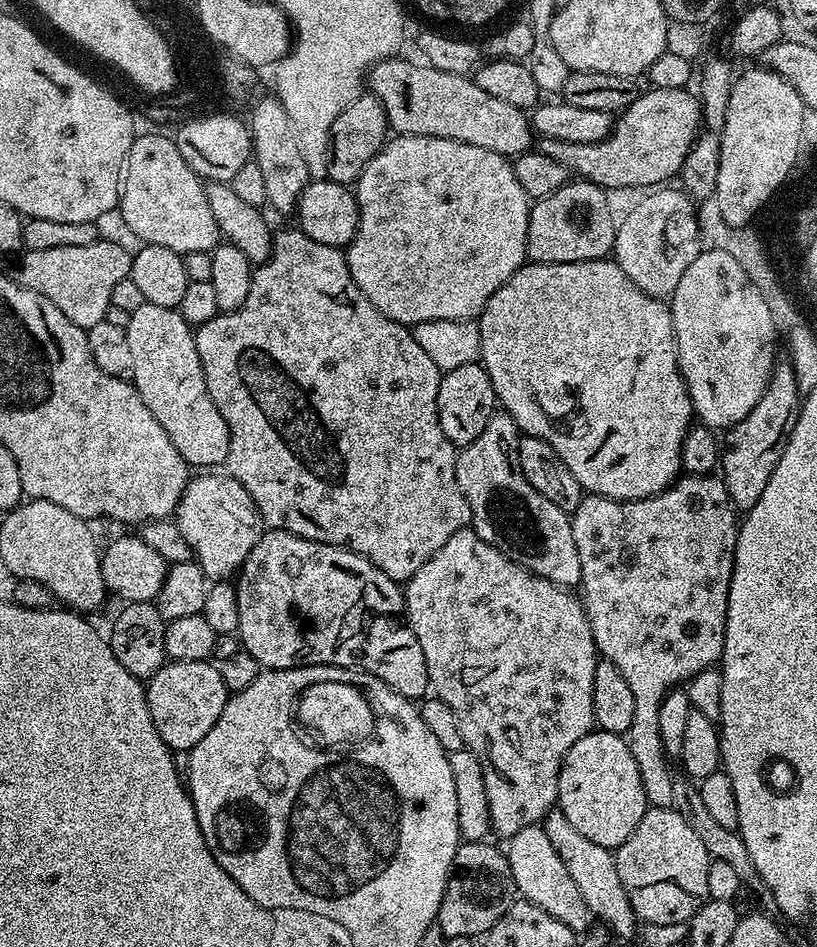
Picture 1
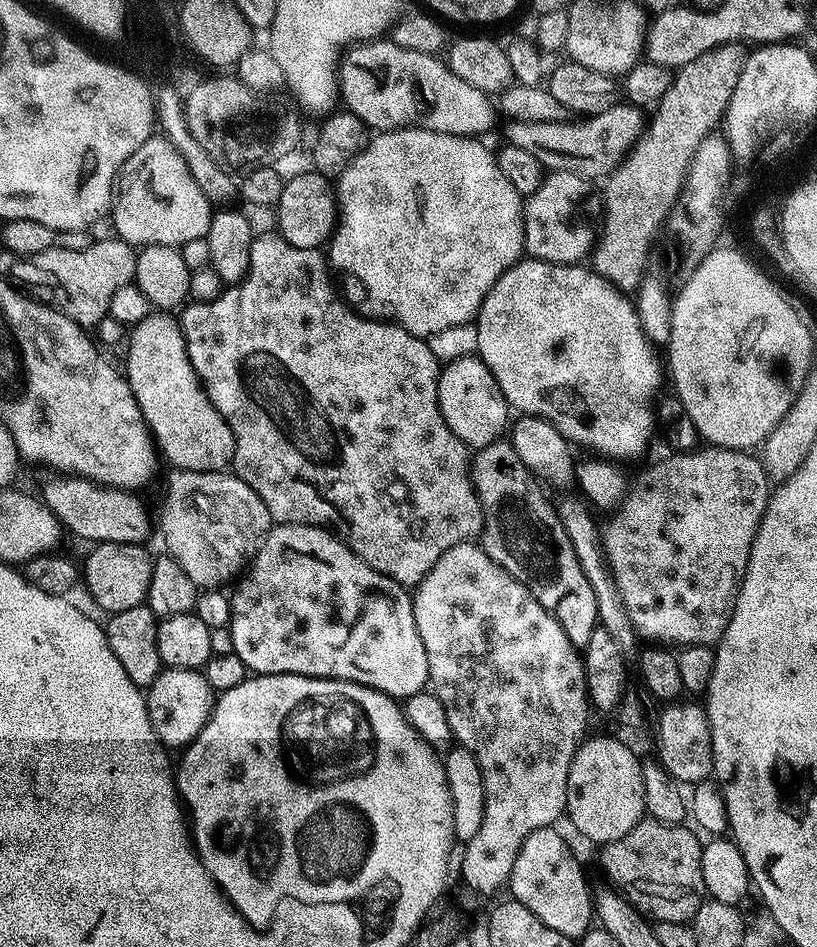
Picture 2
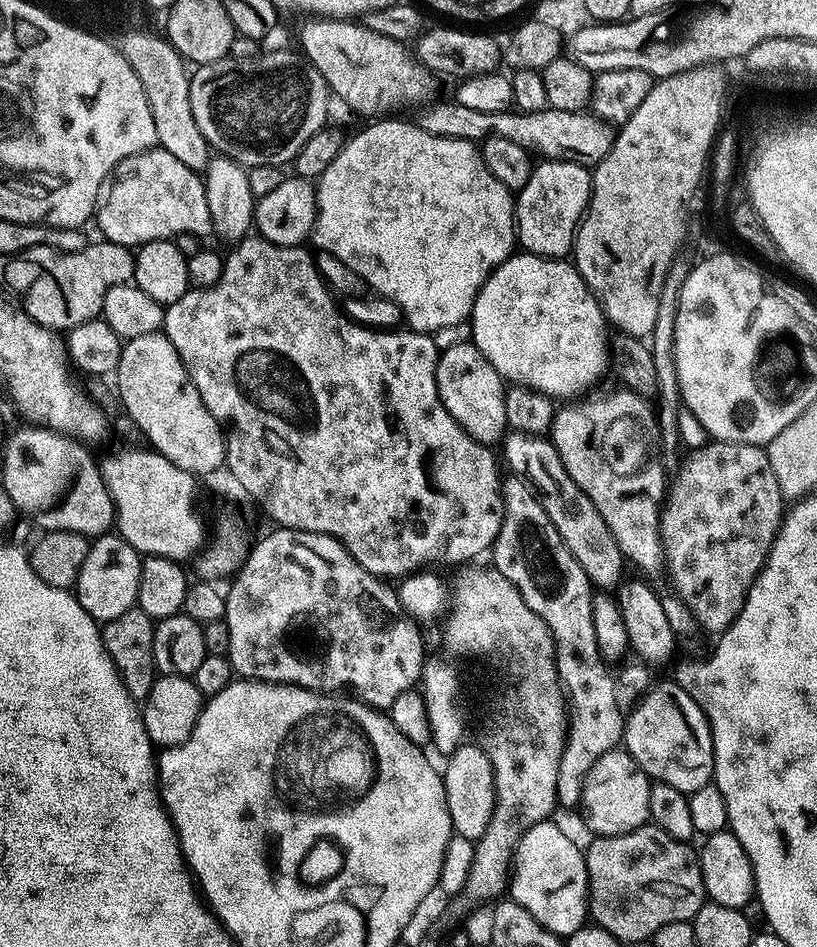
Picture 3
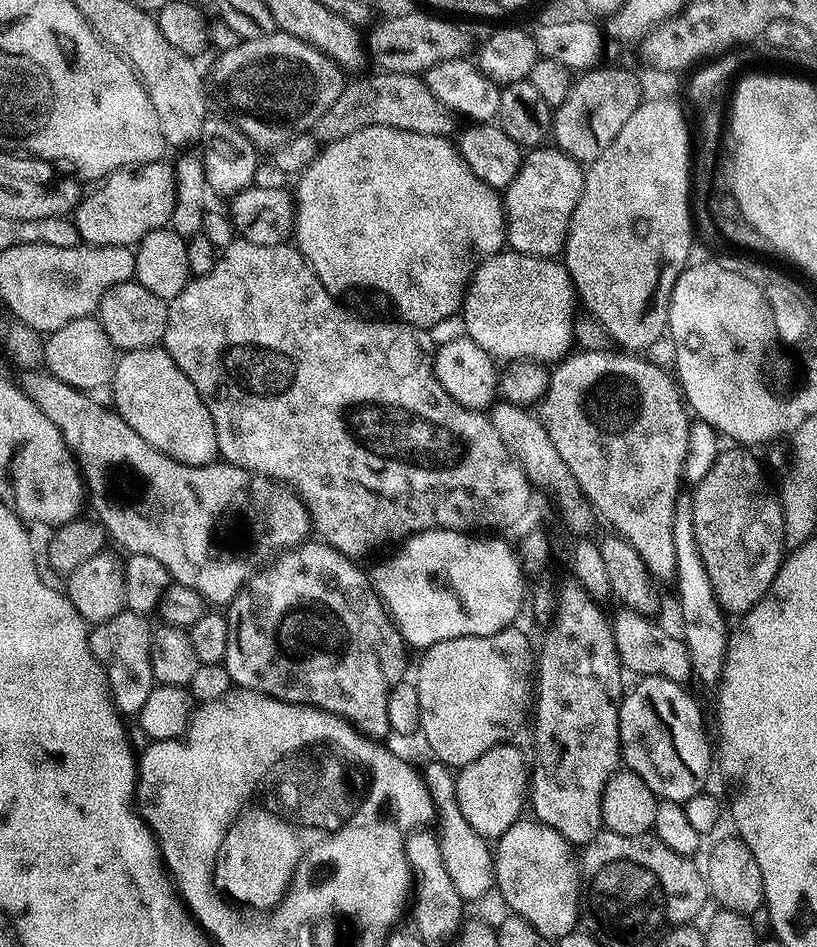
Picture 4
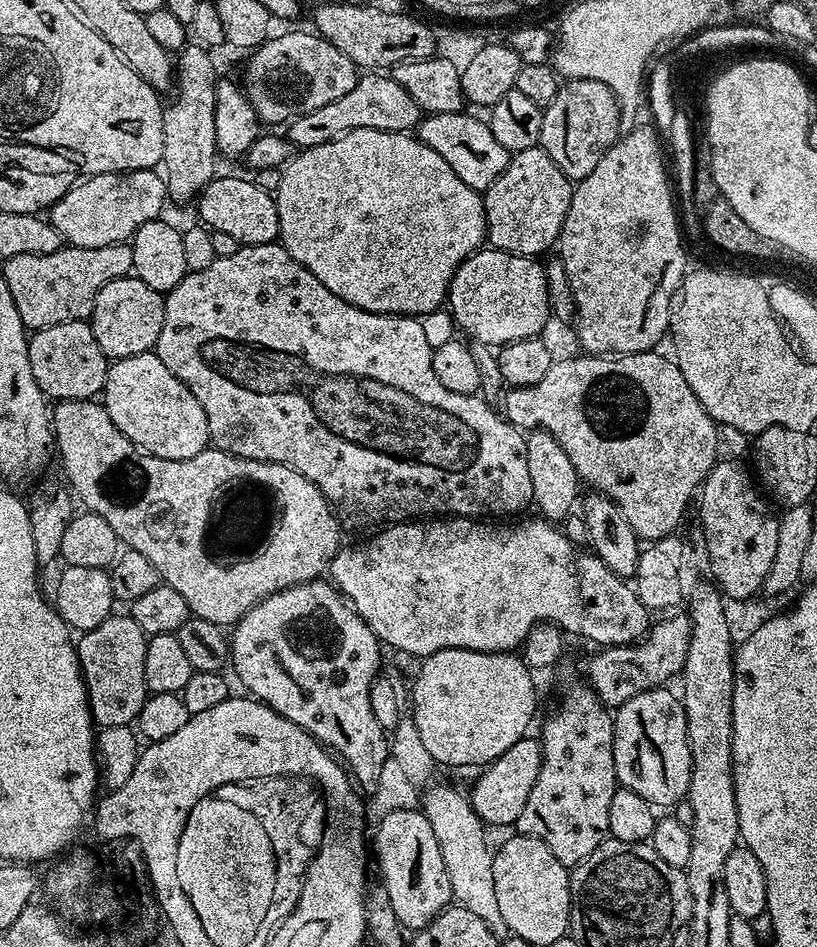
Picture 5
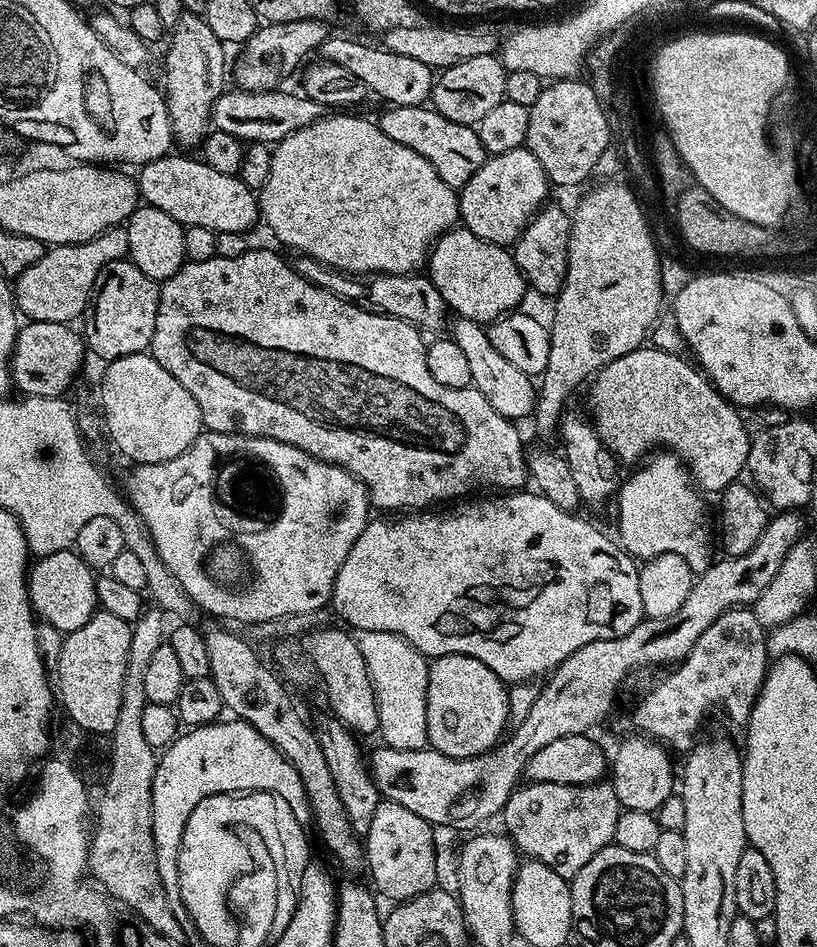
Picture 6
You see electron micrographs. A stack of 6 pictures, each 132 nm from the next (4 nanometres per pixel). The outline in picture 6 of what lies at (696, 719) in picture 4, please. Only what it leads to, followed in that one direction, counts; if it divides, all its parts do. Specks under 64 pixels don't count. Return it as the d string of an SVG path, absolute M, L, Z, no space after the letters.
M644 734L635 735L621 742L620 749L616 752L616 760L614 756L611 761L610 785L617 795L621 809L629 808L655 814L662 802L674 795L678 776L677 773L676 776L672 773L672 760L668 757L670 752L664 744Z

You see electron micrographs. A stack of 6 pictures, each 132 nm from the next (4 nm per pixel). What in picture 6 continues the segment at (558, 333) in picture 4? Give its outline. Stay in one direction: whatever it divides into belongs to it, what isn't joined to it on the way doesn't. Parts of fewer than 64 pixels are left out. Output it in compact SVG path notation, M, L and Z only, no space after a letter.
M457 226L442 233L430 249L426 275L442 294L447 307L462 320L489 325L501 316L519 309L524 300L526 281L513 253L503 244L491 244L469 228Z

